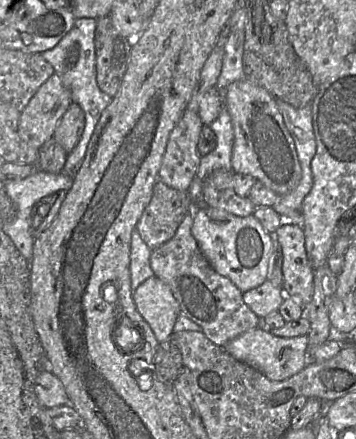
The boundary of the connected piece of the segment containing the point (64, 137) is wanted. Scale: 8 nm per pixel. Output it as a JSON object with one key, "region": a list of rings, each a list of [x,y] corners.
{"region":[[[72,102],[60,119],[54,132],[54,139],[69,154],[79,142],[85,127],[83,109]]]}

